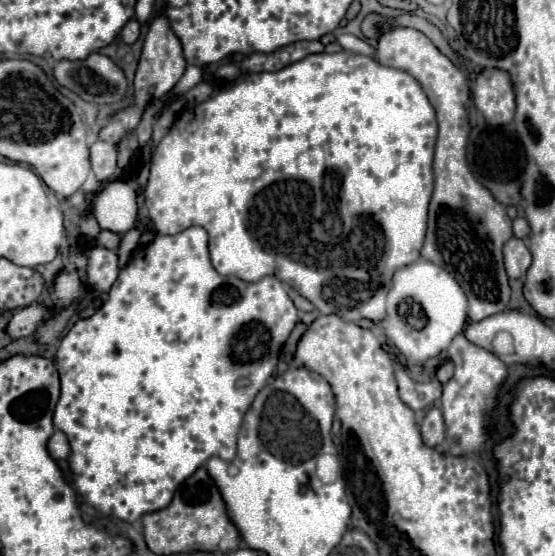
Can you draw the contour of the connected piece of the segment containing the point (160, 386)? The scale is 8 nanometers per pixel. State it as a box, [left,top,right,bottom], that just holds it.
[53,226,299,522]

